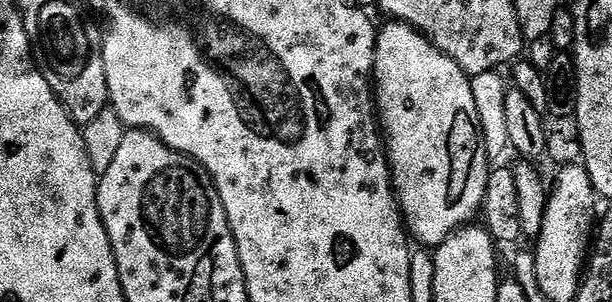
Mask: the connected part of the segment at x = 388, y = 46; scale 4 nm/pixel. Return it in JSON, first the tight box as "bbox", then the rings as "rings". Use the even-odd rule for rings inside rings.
{"bbox":[373,19,489,247],"rings":[[[391,19],[386,23],[388,25],[378,30],[375,39],[373,96],[385,138],[387,164],[391,166],[391,184],[395,187],[408,234],[420,246],[438,247],[455,230],[476,220],[485,199],[489,158],[483,145],[483,132],[479,130],[471,77],[406,21]]]}

